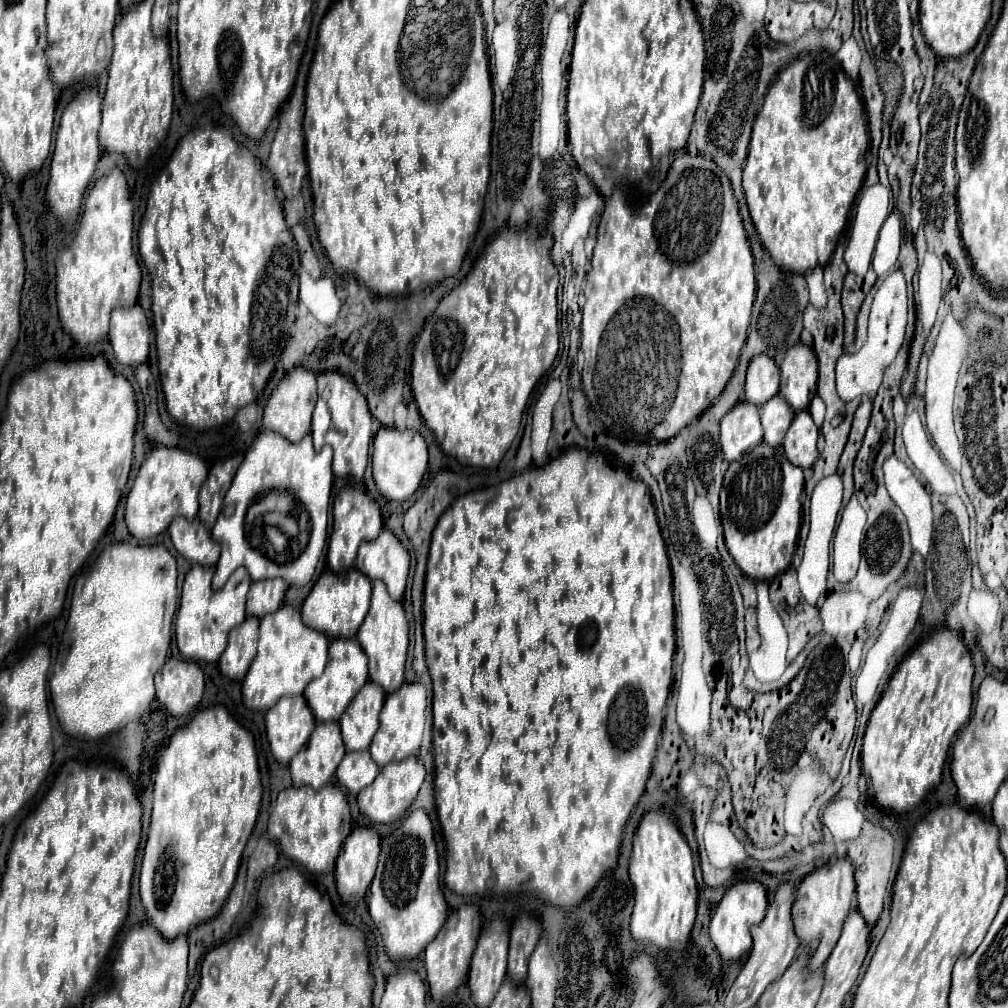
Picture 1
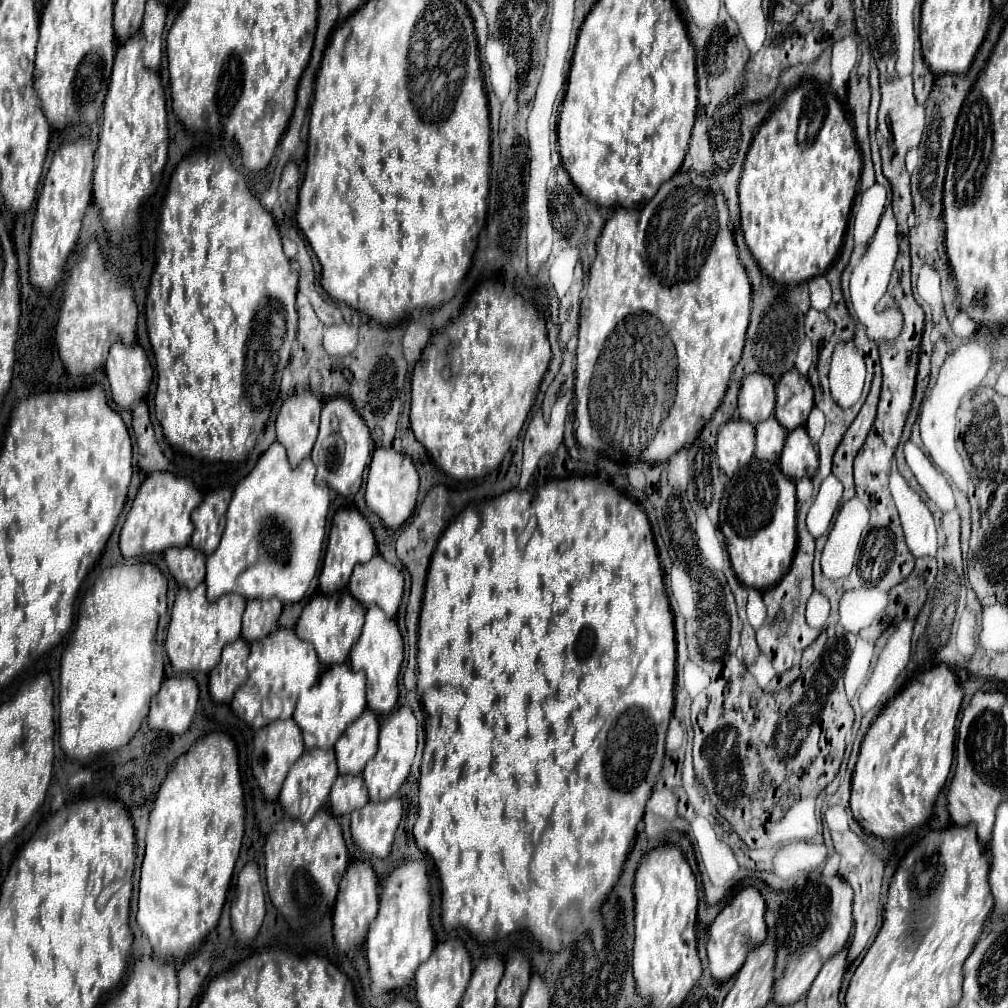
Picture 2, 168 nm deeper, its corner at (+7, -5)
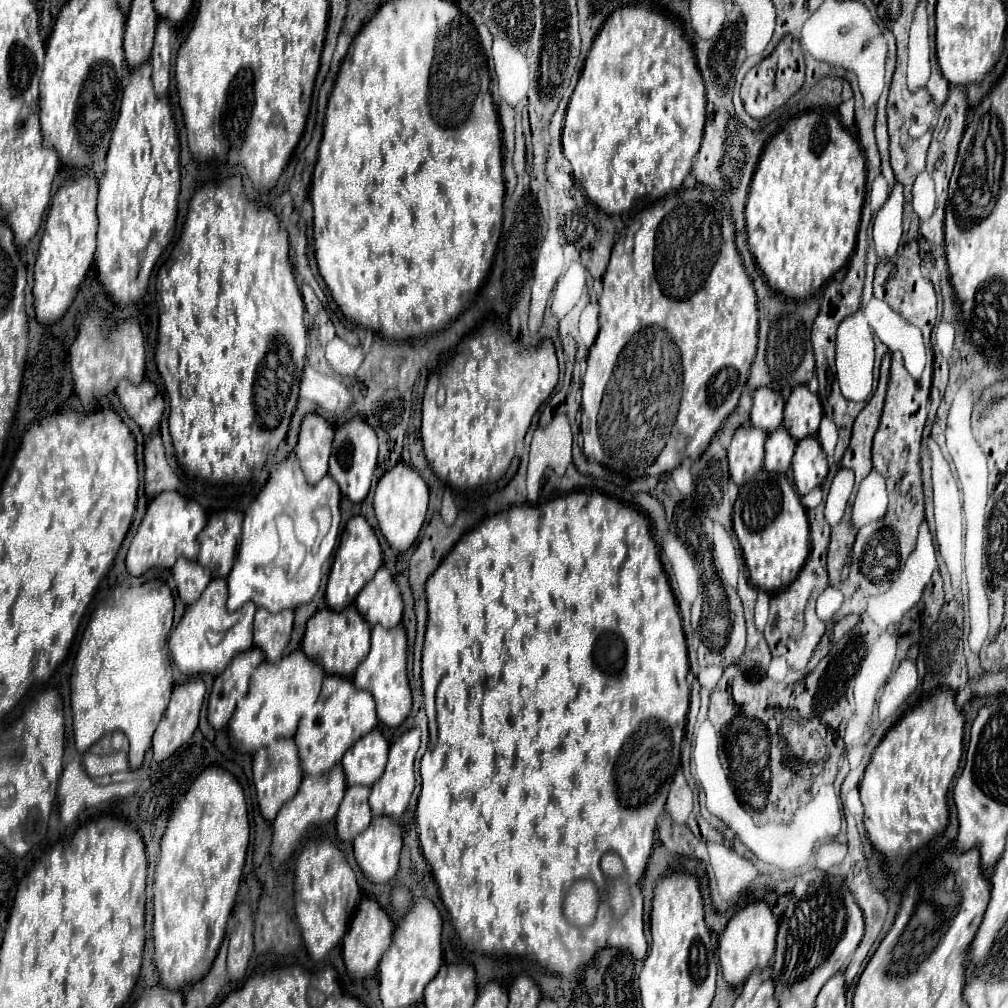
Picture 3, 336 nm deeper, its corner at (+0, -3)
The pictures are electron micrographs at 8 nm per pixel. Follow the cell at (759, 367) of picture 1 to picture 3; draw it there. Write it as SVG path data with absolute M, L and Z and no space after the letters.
M767 387L757 389L757 393L753 397L751 425L765 429L767 433L771 433L773 429L779 429L781 421L783 421L783 407L785 407L785 401L779 393L775 393Z

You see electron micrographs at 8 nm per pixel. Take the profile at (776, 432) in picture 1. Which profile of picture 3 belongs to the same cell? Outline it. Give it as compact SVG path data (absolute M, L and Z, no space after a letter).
M777 429L767 435L765 441L765 469L773 473L787 473L791 467L791 457L795 453L797 441L789 437L787 429Z

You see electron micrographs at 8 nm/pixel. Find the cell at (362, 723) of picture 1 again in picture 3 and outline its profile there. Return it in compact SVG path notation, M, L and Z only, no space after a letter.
M373 731L357 741L343 757L341 765L345 769L347 785L363 785L373 787L375 781L381 779L381 773L387 763L389 743L381 735L381 731Z

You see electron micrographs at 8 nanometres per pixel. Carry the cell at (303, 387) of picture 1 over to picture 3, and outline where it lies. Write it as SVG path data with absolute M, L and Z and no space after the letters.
M313 413L307 415L301 425L295 453L309 485L317 485L329 473L333 433L335 429L323 417Z

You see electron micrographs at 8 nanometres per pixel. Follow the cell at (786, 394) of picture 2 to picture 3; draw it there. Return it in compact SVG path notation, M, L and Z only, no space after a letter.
M805 385L793 389L791 397L787 399L783 419L783 427L791 433L791 437L795 441L801 441L809 435L815 437L821 417L823 417L821 399L815 393L811 393Z

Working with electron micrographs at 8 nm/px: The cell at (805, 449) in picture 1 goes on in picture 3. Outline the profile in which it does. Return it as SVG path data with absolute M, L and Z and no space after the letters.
M805 437L799 441L791 469L795 475L795 487L799 495L807 495L811 489L819 487L825 481L829 463L817 437Z

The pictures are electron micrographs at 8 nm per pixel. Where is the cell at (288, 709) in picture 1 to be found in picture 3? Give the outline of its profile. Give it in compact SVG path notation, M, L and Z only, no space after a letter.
M281 739L281 741L273 741L273 745L261 749L255 757L253 757L253 781L255 781L255 791L257 791L257 803L261 809L261 815L267 821L273 821L281 809L281 805L285 805L285 801L293 799L299 785L301 785L303 773L299 769L299 761L297 761L297 747L293 739Z

